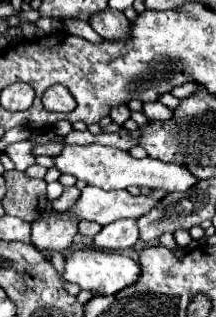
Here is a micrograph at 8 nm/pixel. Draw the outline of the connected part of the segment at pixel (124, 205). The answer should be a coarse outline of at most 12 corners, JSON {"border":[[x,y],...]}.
{"border":[[87,185],[69,213],[109,225],[139,219],[167,191],[133,197]]}

